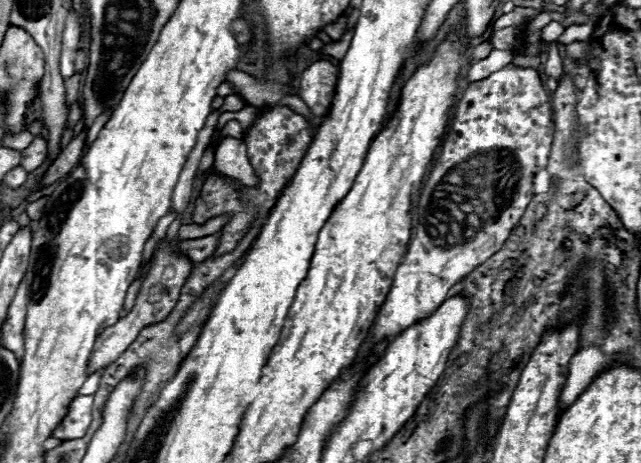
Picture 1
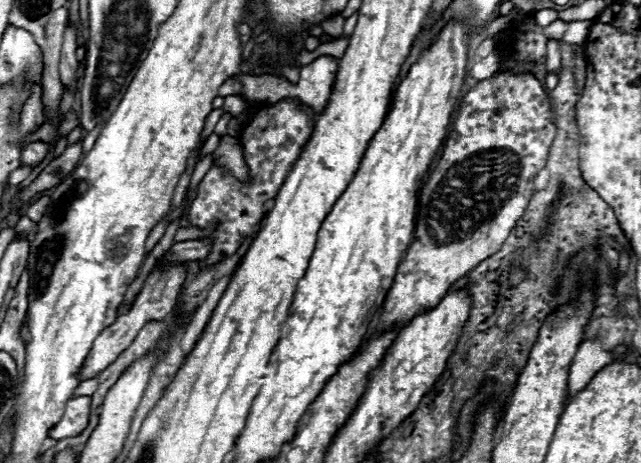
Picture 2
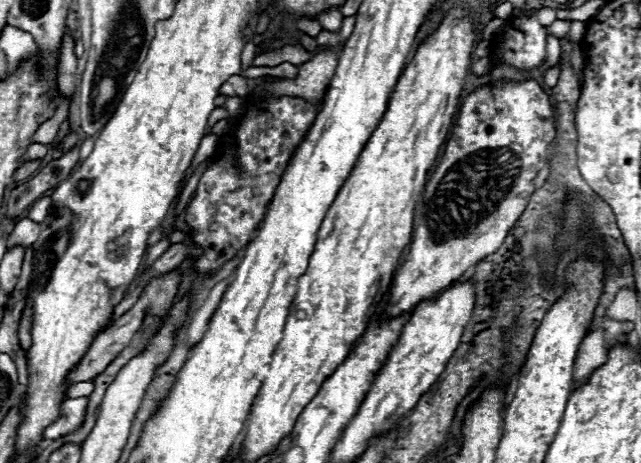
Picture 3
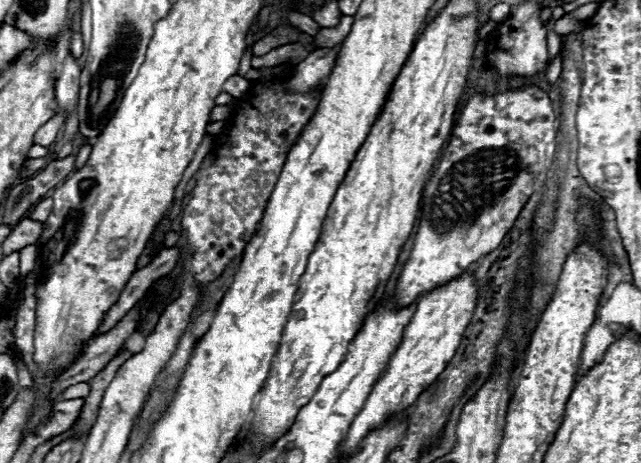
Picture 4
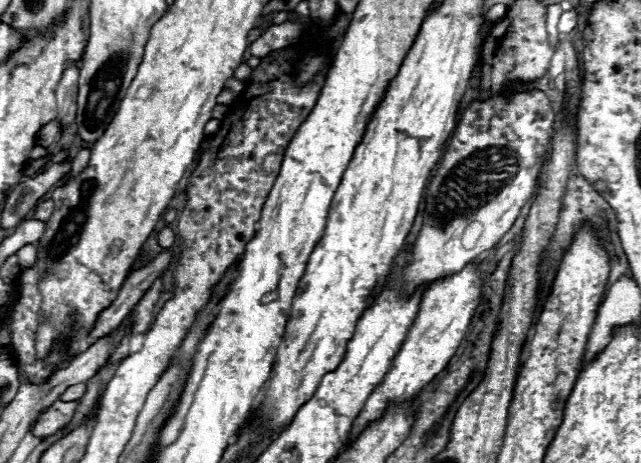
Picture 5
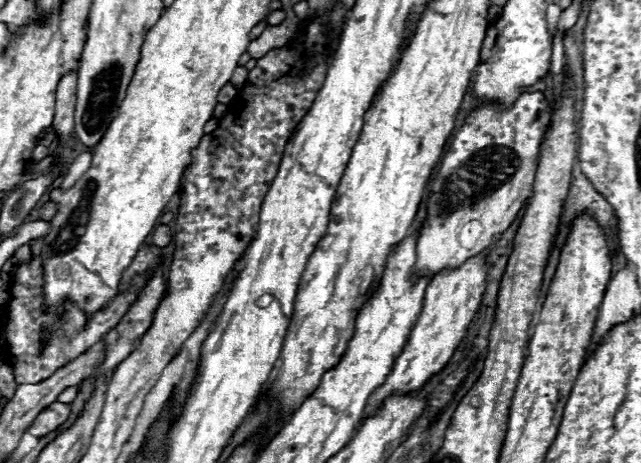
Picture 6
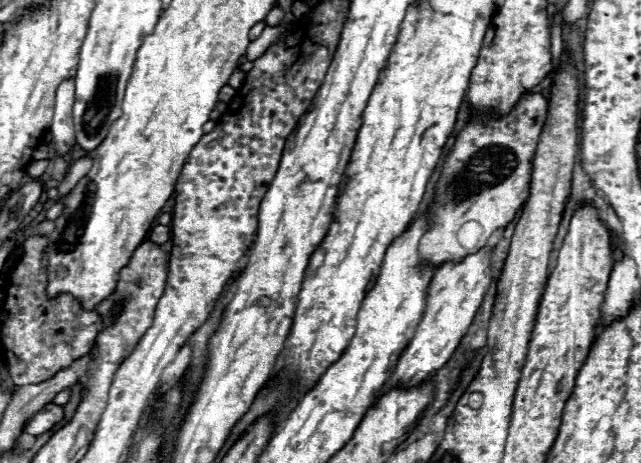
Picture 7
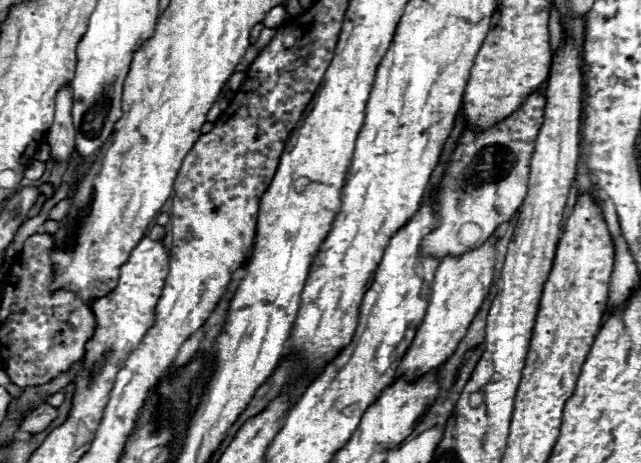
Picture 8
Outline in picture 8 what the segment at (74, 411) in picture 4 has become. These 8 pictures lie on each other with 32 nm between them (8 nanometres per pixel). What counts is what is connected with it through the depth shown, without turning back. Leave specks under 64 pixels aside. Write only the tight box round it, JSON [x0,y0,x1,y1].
[22,404,58,434]

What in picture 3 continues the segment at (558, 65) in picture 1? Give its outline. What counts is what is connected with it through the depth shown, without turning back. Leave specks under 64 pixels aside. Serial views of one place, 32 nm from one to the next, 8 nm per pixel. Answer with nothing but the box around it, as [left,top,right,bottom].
[546,36,560,68]

